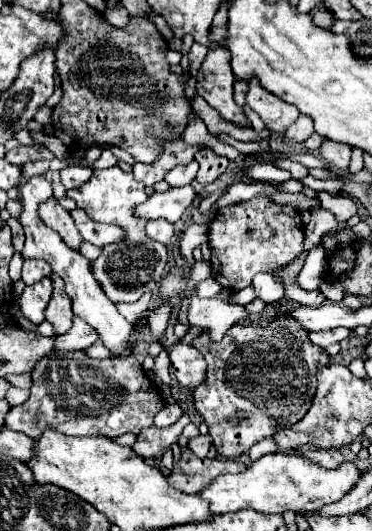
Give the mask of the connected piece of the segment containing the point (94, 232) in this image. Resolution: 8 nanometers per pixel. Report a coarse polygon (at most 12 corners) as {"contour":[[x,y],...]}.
{"contour":[[83,209],[71,211],[81,237],[93,245],[115,243],[117,225],[97,225]]}

